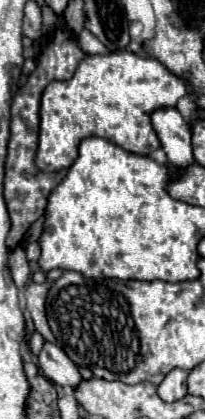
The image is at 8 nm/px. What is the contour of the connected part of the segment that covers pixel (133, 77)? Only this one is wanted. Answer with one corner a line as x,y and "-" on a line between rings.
130,51
86,55
78,63
72,79
52,81
40,97
36,167
40,171
68,169
78,157
78,143
86,137
102,137
124,151
150,155
160,147
150,125
150,113
160,107
174,107
184,95
188,95
186,83
156,59
146,59

